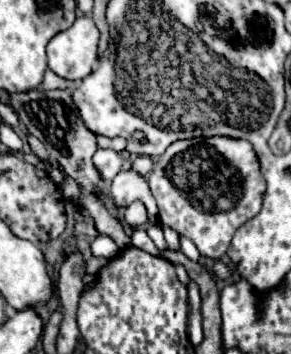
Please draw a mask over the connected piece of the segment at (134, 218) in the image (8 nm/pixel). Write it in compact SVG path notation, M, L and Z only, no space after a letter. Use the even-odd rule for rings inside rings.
M132 202L126 206L126 214L124 214L124 222L132 228L136 226L142 226L148 222L148 214L146 214L146 208L142 202Z

